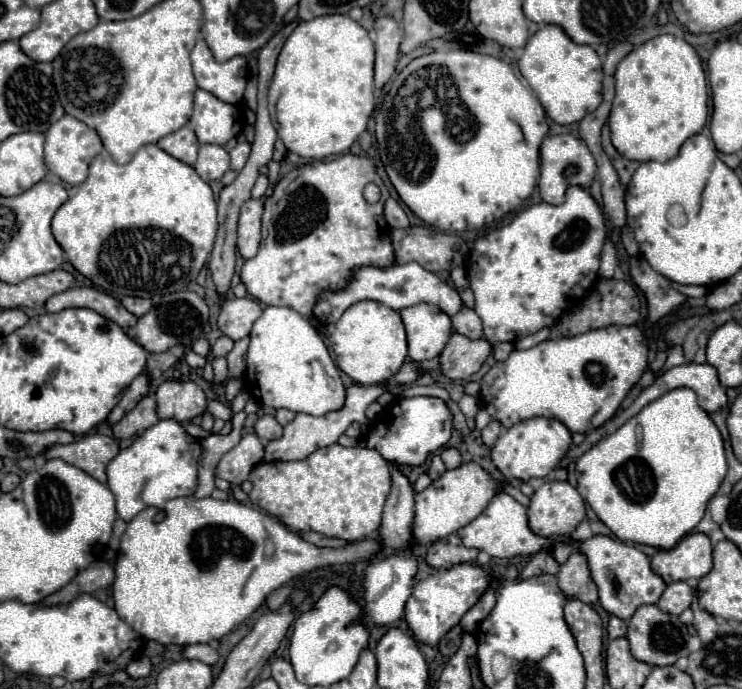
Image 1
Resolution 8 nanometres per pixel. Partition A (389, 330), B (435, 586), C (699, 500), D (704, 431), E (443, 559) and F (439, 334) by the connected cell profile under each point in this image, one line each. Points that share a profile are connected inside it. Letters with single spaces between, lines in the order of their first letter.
A
B
C D
E
F

